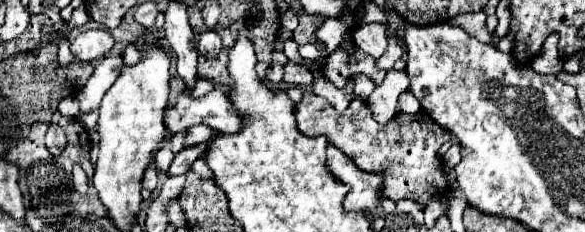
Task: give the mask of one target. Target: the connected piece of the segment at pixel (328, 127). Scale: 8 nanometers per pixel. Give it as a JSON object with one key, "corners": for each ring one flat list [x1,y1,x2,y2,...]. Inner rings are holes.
{"corners":[[305,93,303,99,295,103,295,117,303,135,325,135,327,141,349,155,349,159,353,159,359,169,375,173,383,171,383,197,393,201,417,199,425,207,435,193,443,193,447,187,437,151,445,141,451,139,451,133,437,125,425,111,417,115,397,113,391,121,381,125,373,119,367,103,355,97,347,111,327,117,327,113,321,111,321,99,317,95]]}

